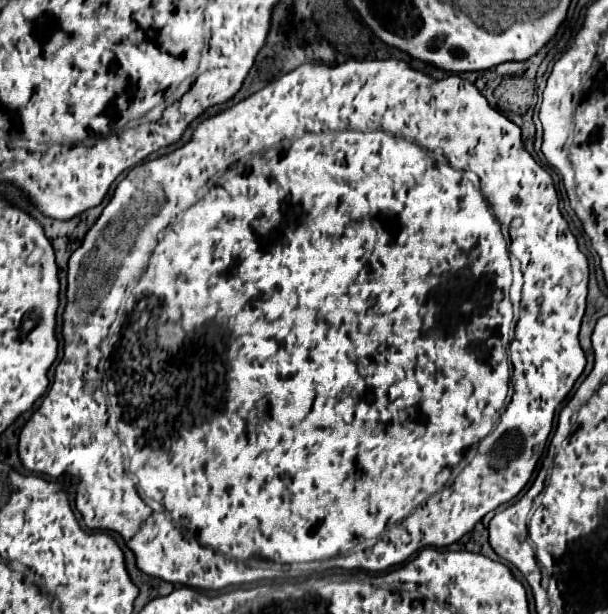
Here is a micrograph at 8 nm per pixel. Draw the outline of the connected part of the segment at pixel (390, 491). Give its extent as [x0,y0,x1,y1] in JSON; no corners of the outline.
[19,59,589,591]

